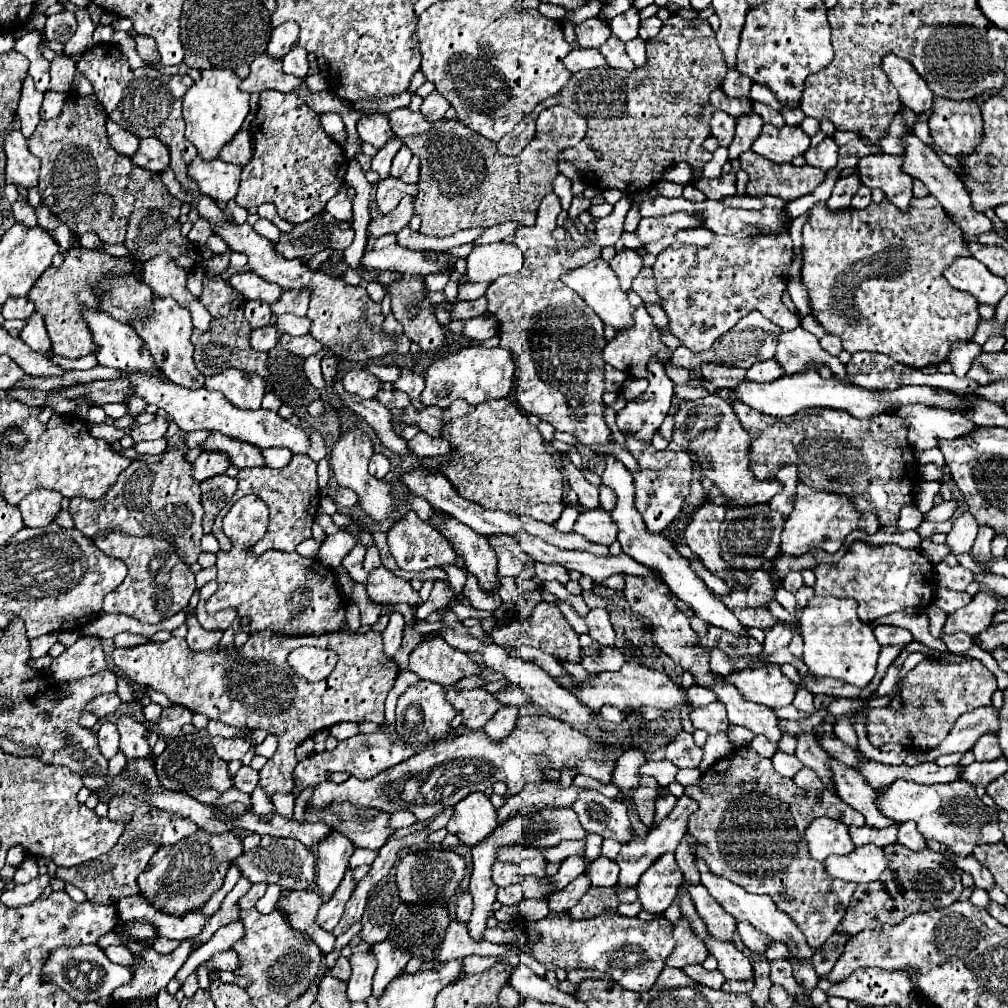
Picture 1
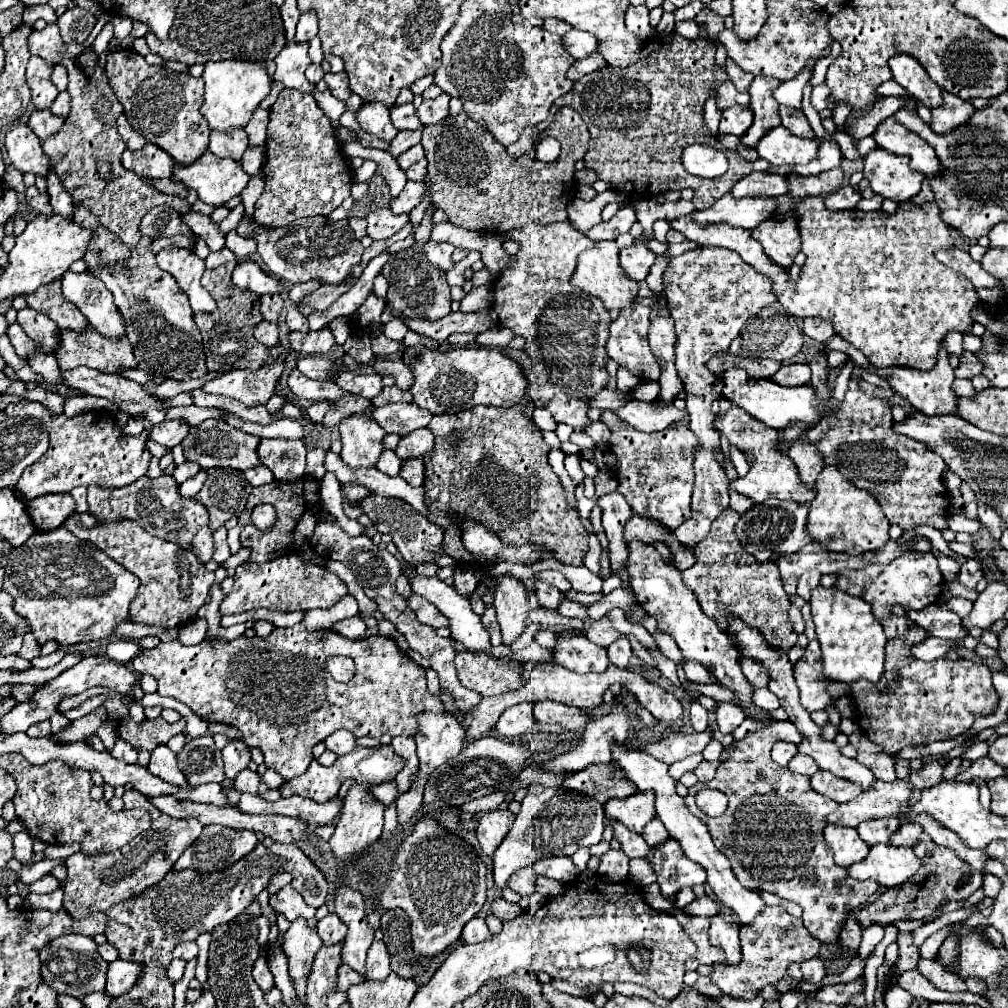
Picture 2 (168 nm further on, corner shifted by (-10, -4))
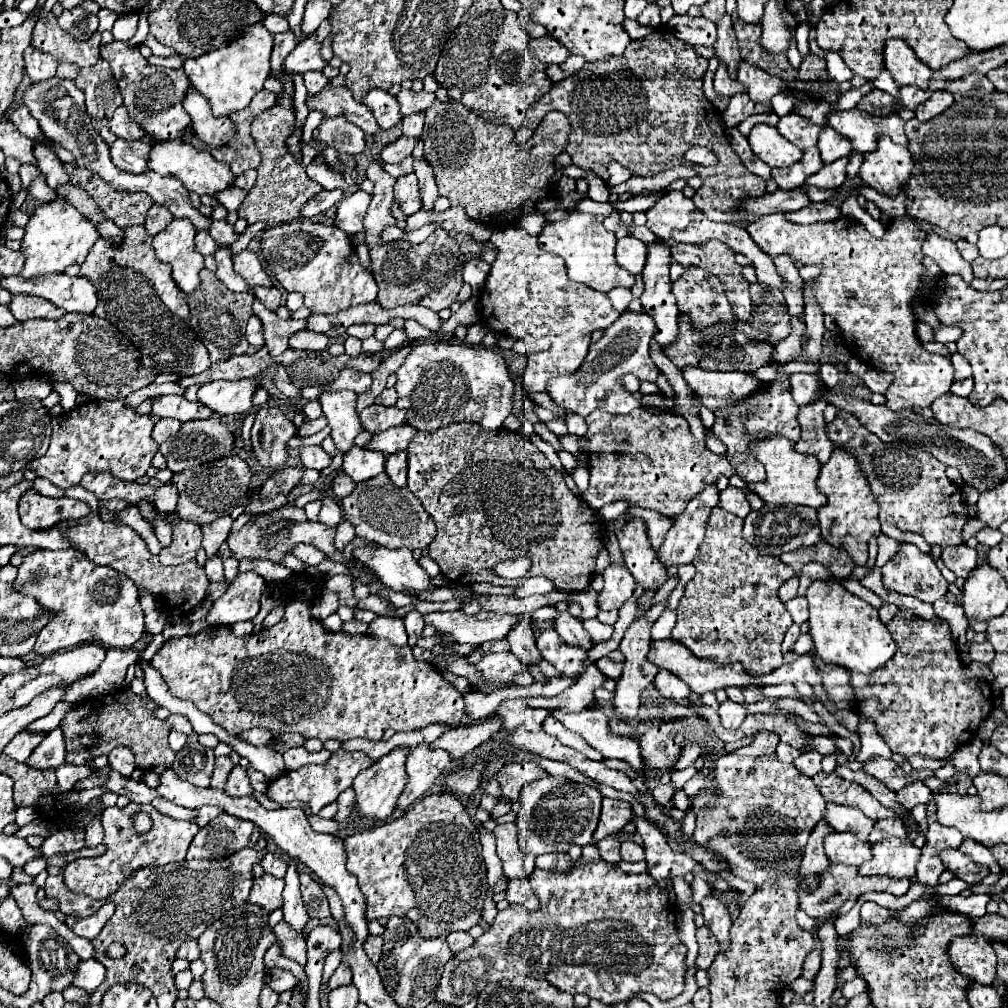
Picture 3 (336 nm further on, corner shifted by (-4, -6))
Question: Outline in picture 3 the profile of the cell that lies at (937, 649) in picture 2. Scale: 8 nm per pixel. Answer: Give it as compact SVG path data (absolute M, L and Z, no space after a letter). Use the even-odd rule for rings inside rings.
M972 642L970 644L970 658L976 662L982 662L982 664L990 664L994 658L994 648L988 642L982 642L982 644Z

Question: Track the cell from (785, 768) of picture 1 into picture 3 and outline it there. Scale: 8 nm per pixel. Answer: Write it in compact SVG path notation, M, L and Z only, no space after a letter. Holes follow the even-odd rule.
M802 752L802 754L794 760L794 764L796 764L796 768L798 768L800 772L804 772L806 776L814 776L814 774L822 772L820 760L822 760L822 756L820 756L818 752Z

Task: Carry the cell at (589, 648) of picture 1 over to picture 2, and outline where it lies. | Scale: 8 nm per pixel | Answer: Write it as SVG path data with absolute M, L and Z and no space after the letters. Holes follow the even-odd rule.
M574 636L556 644L556 664L572 672L604 672L610 666L606 648L592 644L586 636Z

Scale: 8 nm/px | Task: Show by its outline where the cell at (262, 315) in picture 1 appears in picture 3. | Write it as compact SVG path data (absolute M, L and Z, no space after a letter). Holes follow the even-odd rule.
M268 286L268 288L252 288L252 292L254 292L256 298L262 300L262 304L264 304L266 308L276 310L276 308L280 306L282 294L280 294L280 290L278 290L276 286Z

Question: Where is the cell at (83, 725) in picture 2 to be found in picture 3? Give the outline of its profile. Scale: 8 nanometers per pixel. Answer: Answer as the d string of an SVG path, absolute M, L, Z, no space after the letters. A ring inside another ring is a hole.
M56 728L32 750L26 764L38 770L46 770L46 768L58 768L60 764L64 764L64 758L66 758L66 748L62 730Z

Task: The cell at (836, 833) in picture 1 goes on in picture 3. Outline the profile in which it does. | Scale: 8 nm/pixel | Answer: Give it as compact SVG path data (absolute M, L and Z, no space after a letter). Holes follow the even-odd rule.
M838 832L826 836L824 850L832 864L846 864L846 866L862 866L872 856L868 842Z

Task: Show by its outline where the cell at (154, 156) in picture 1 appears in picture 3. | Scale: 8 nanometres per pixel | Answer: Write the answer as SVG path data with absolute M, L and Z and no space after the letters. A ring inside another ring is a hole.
M116 138L114 144L110 146L110 156L112 162L132 174L140 174L146 170L146 162L150 156L150 138L142 138L142 140L122 140Z

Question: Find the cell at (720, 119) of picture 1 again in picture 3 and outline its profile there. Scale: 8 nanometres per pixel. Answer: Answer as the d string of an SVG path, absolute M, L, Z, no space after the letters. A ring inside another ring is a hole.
M746 94L732 96L728 110L722 114L722 126L724 128L734 128L742 120L746 120L748 116L762 114L762 112L770 112L770 108L766 108L766 104L758 104L758 102L750 100L750 96L746 96Z

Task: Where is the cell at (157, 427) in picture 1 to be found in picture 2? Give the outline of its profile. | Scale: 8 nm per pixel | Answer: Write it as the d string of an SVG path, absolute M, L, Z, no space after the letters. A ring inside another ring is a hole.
M164 420L156 426L150 428L150 440L166 446L166 448L174 448L176 444L180 444L186 434L188 434L188 424L180 422L180 420Z

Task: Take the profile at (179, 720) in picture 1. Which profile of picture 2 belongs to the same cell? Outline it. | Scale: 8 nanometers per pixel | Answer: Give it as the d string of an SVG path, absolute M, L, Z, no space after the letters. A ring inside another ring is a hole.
M162 716L154 720L146 720L144 724L134 724L132 718L118 724L118 736L130 742L134 748L152 750L158 744L166 744L174 734L182 734L186 728L186 718L180 718L178 722L170 724Z

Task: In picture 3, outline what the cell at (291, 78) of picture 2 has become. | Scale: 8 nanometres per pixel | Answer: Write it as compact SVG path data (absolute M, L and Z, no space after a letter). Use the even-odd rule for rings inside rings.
M316 32L310 34L302 44L298 44L290 56L286 58L286 72L292 74L304 74L308 70L324 70L328 66L328 62L322 58L320 54L322 44L318 42Z

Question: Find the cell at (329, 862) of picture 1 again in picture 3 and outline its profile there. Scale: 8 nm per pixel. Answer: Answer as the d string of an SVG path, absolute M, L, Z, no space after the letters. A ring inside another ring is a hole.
M394 748L394 752L386 754L382 760L378 760L376 764L372 764L370 768L362 770L356 780L354 780L354 790L356 790L356 810L362 816L368 818L378 818L378 820L386 820L394 808L396 808L396 800L400 796L400 792L406 786L406 758L408 758L410 750L408 748Z

